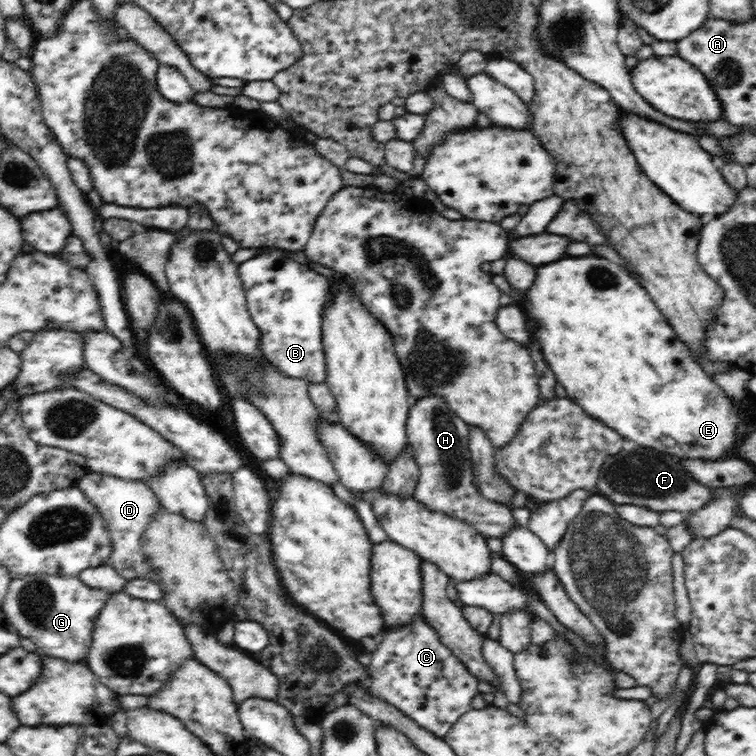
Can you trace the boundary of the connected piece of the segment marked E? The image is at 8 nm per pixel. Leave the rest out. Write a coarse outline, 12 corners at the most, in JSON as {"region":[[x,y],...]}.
{"region":[[598,256],[538,266],[556,380],[620,436],[732,459],[744,412]]}

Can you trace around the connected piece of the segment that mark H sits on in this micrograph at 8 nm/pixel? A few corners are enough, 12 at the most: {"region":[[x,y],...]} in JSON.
{"region":[[443,396],[412,401],[420,504],[500,538],[519,524],[474,485],[468,425]]}

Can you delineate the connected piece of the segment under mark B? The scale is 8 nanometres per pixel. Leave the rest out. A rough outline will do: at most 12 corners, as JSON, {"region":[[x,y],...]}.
{"region":[[263,247],[238,264],[259,348],[288,378],[326,380],[328,279]]}

